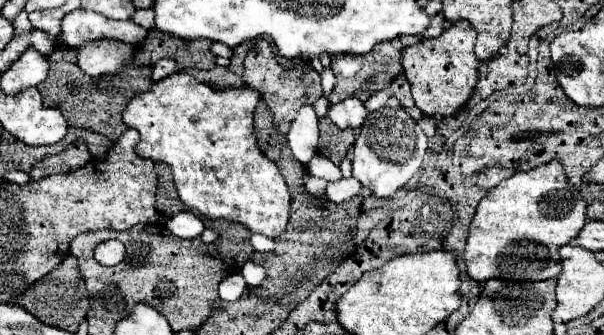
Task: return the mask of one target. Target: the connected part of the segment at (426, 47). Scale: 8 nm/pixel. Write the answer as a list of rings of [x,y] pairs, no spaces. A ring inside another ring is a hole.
[[[468,21],[454,23],[436,39],[424,39],[402,51],[404,75],[410,81],[416,107],[428,117],[452,117],[470,99],[478,81],[478,59],[474,55],[476,31]]]

